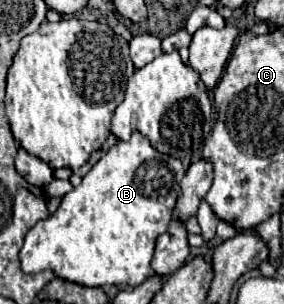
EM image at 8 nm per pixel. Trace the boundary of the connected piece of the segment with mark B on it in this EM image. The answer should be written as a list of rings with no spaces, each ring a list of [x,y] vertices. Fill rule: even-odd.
[[[139,131],[131,133],[129,141],[117,141],[83,177],[79,187],[73,187],[63,199],[59,209],[45,221],[39,221],[27,231],[23,249],[19,253],[21,269],[25,273],[37,273],[43,269],[53,269],[61,279],[85,285],[85,287],[137,287],[153,275],[149,267],[155,239],[167,231],[173,219],[173,207],[179,195],[179,183],[185,177],[185,167],[179,159],[159,153],[151,147],[149,139]]]

